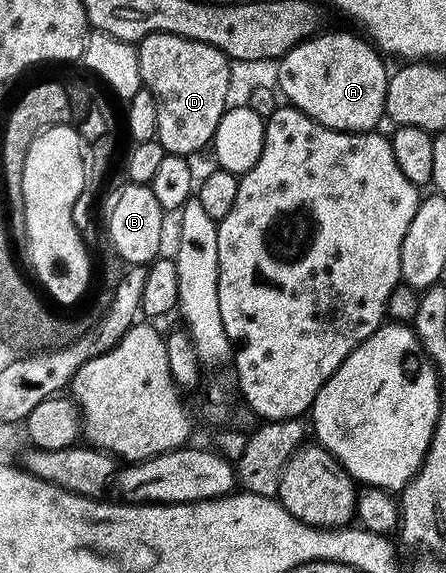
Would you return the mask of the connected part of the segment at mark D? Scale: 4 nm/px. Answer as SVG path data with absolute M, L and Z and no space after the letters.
M169 33L146 35L137 44L139 53L139 72L143 78L143 87L153 93L157 105L157 129L155 134L164 152L168 155L189 156L202 152L214 140L215 130L221 121L225 105L225 93L228 92L231 64L223 52L213 45L177 37Z

